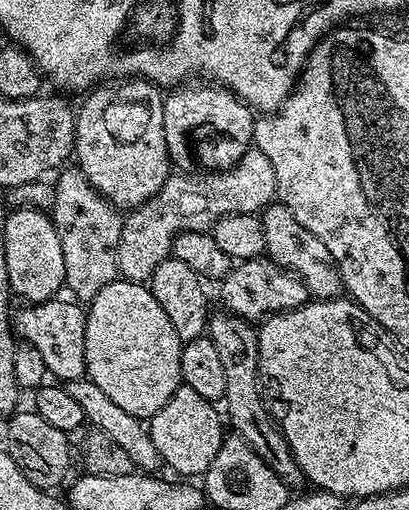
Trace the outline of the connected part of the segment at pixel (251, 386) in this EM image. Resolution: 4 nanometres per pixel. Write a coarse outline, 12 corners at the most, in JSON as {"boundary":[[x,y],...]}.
{"boundary":[[211,315],[226,371],[227,421],[282,481],[303,483],[287,438],[260,399],[260,335]]}

